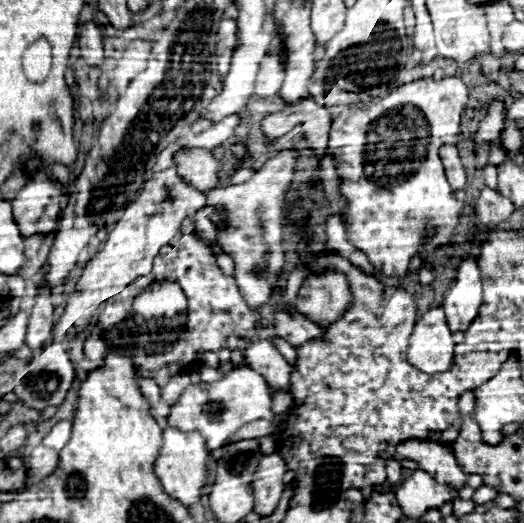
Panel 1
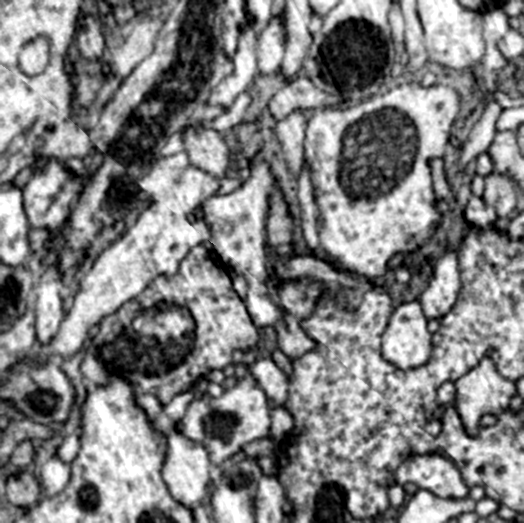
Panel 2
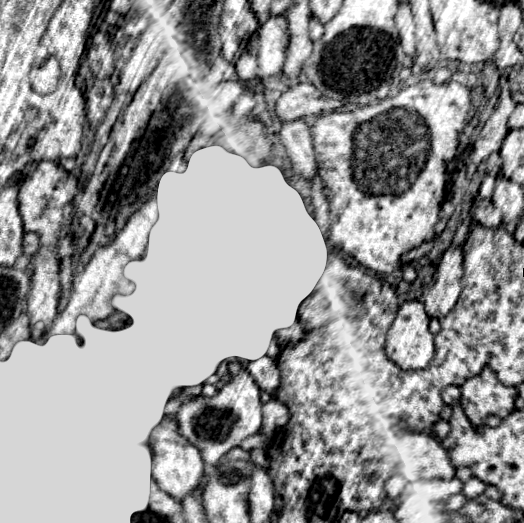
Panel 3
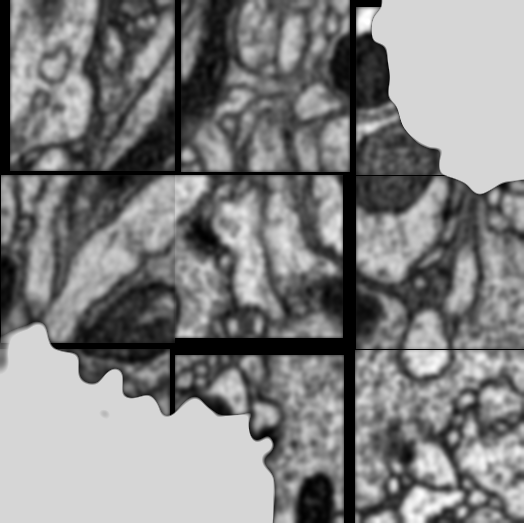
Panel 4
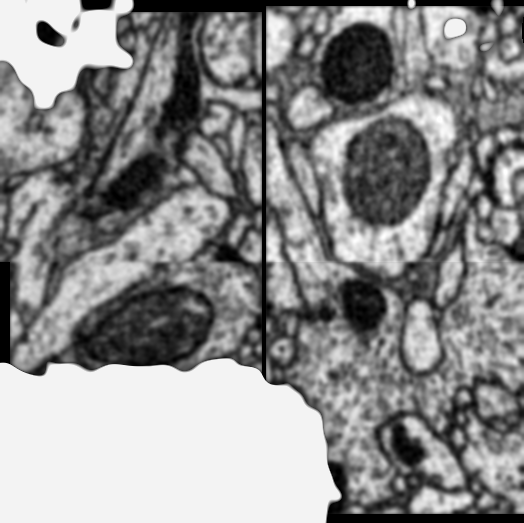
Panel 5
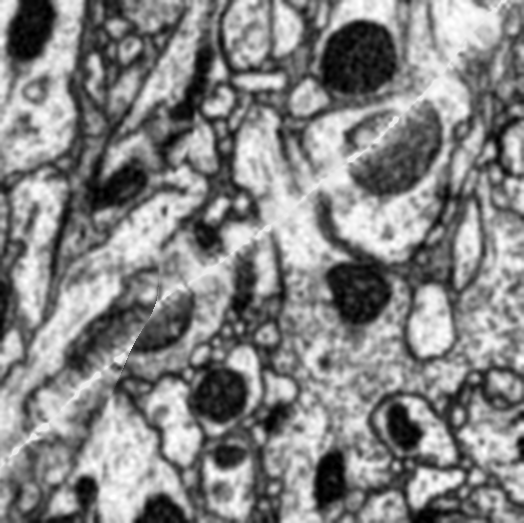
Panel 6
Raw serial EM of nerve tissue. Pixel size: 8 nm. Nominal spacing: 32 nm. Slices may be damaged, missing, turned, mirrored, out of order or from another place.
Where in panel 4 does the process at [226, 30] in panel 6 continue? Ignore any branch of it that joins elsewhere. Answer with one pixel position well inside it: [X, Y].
[257, 27]

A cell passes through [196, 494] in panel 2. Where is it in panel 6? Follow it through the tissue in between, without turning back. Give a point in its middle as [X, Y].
[166, 407]

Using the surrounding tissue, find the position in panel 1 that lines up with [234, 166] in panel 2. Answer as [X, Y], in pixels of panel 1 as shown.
[220, 179]

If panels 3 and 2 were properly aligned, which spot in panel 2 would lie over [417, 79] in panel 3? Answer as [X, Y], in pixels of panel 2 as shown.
[407, 79]

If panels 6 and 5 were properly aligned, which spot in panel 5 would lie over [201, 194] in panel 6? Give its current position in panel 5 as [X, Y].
[221, 216]

